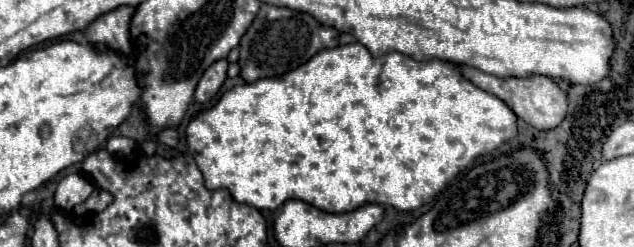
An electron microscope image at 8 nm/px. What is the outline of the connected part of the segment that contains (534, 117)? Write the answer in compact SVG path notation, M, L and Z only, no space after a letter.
M459 66L459 72L471 80L475 86L479 86L481 90L495 94L497 98L501 98L521 120L525 120L527 124L541 128L541 130L549 130L555 128L565 112L567 112L567 100L565 100L565 92L561 90L559 84L555 84L551 78L547 76L529 76L529 78L499 78L499 76L489 76L485 72L479 72L477 68L471 66Z

